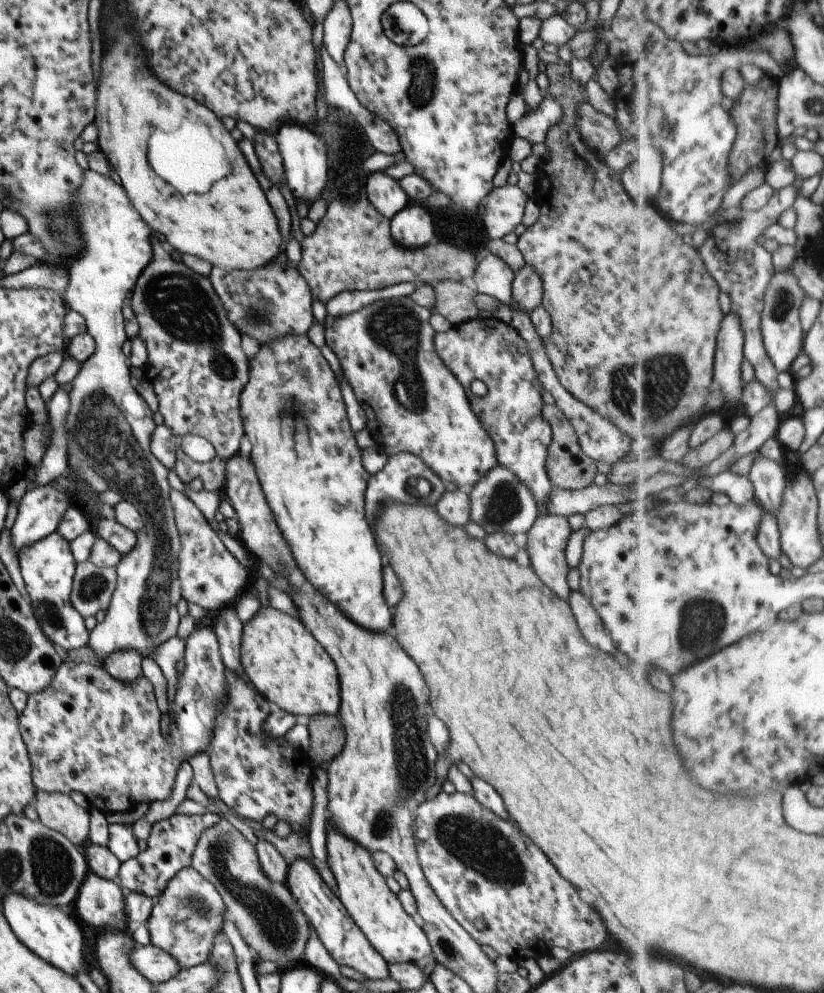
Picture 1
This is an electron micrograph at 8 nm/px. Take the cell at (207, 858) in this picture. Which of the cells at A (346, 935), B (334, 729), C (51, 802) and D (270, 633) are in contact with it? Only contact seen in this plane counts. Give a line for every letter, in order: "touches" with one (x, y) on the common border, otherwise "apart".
A: touches (296, 903)
B: apart
C: apart
D: apart

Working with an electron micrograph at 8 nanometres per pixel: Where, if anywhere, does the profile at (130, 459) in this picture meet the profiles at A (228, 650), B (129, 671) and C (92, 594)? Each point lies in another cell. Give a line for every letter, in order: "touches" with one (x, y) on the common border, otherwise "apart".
A: apart
B: touches (123, 648)
C: touches (112, 590)

